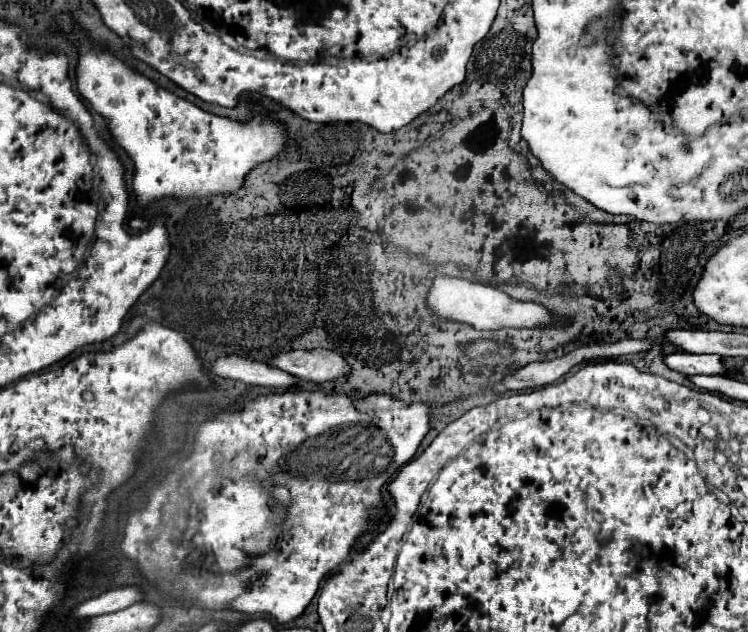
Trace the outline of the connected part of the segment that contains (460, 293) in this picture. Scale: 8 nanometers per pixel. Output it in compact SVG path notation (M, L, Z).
M437 277L427 295L427 303L437 315L471 325L475 329L501 329L501 327L533 329L533 327L545 327L553 321L549 311L545 311L545 307L537 303L515 301L507 293L499 291L497 287L471 283L471 281L455 279L455 277Z

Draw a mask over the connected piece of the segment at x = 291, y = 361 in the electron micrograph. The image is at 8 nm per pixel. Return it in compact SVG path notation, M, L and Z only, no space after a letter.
M311 349L311 351L287 351L271 359L265 359L267 365L287 371L299 379L325 383L333 381L349 371L345 359L329 349Z

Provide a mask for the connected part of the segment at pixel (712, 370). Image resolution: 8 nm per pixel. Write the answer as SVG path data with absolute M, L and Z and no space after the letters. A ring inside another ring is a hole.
M673 353L665 357L665 363L683 375L727 375L727 369L719 355Z

